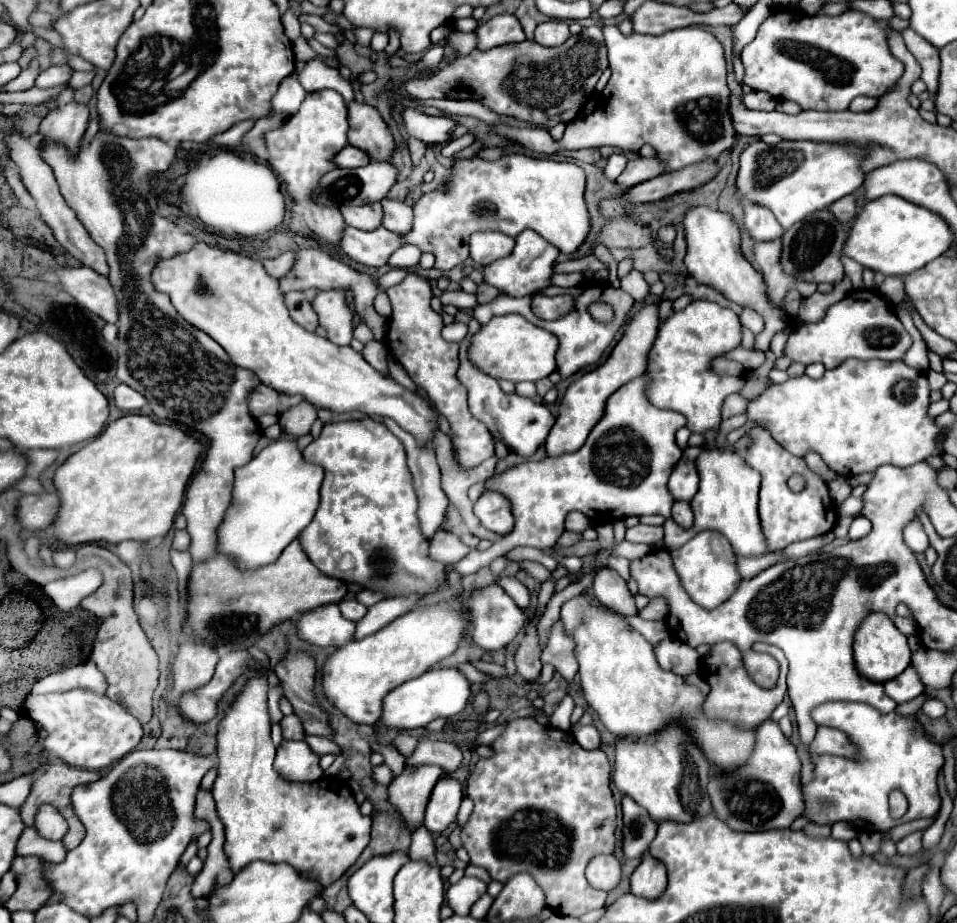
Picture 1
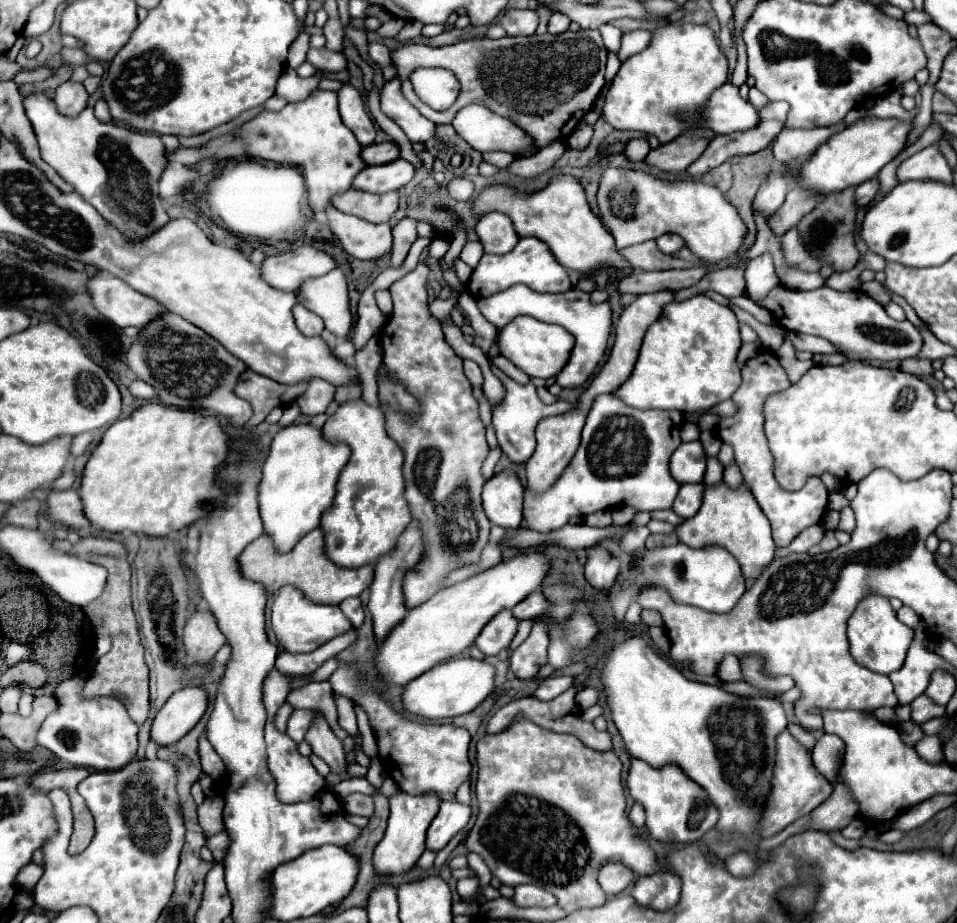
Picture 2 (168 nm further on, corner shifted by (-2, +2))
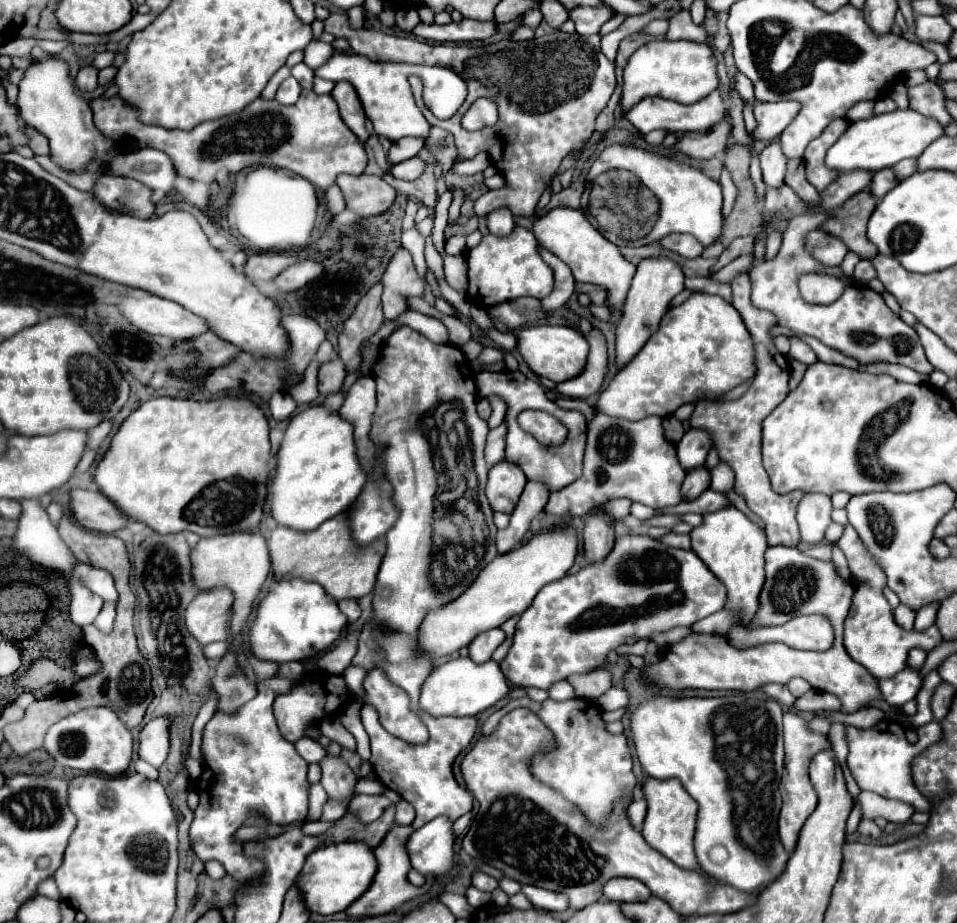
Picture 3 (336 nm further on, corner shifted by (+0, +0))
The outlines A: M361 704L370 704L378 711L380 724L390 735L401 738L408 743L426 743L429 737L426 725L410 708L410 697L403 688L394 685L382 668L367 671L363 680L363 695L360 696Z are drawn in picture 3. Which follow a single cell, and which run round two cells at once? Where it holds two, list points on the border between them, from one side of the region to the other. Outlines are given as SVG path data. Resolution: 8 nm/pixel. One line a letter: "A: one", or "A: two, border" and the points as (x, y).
A: one

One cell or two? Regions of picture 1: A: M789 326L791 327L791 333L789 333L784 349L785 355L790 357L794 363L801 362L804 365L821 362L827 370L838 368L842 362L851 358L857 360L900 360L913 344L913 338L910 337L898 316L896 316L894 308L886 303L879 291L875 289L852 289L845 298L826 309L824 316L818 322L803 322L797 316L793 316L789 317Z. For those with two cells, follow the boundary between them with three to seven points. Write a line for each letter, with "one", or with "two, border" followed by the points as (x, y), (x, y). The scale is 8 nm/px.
A: one

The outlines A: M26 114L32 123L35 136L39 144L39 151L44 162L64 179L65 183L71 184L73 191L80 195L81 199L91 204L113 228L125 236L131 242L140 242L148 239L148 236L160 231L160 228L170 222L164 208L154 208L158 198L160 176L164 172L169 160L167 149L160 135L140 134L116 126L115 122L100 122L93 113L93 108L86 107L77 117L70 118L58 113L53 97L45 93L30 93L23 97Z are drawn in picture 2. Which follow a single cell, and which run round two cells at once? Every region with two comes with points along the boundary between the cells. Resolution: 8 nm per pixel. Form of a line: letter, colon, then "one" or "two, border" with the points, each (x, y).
A: one

